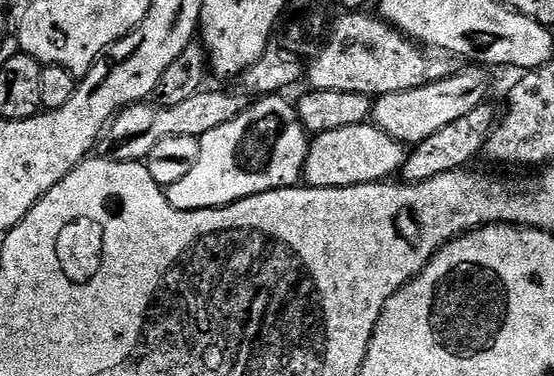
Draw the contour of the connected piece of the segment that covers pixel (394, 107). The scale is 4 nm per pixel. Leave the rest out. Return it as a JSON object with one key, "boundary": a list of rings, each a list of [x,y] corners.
{"boundary":[[[467,66],[464,72],[463,69],[456,71],[455,75],[441,82],[421,86],[421,90],[380,96],[373,104],[373,123],[404,146],[425,142],[425,138],[437,134],[437,130],[449,126],[449,122],[457,122],[463,115],[469,114],[469,110],[488,99],[487,72],[488,69],[483,66]]]}

